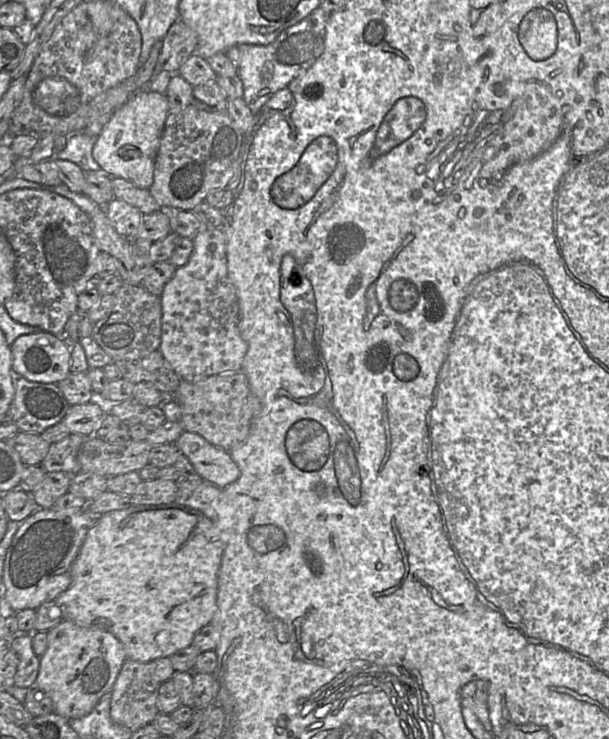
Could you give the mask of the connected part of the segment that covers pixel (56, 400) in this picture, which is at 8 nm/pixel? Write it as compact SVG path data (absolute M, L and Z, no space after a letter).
M11 369L15 393L7 414L21 432L40 435L60 422L70 405L58 383L29 381Z

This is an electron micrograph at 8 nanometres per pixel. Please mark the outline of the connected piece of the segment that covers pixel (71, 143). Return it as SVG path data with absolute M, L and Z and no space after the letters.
M83 131L66 136L68 137L65 148L54 153L54 158L71 161L84 172L101 169L92 155L92 149L98 136L91 136Z

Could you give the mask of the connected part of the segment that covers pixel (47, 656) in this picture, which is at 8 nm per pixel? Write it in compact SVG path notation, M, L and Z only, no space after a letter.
M63 619L47 631L47 649L40 656L33 686L51 697L53 713L68 720L79 719L89 714L101 697L112 690L126 659L125 647L112 633L100 628L80 627Z

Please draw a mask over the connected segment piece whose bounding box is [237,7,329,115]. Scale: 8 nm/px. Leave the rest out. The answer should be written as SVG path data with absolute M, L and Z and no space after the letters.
M318 7L299 23L284 30L268 45L237 45L241 56L238 76L243 83L243 99L254 115L260 112L275 93L306 73L322 55L328 17L329 14L323 8Z

